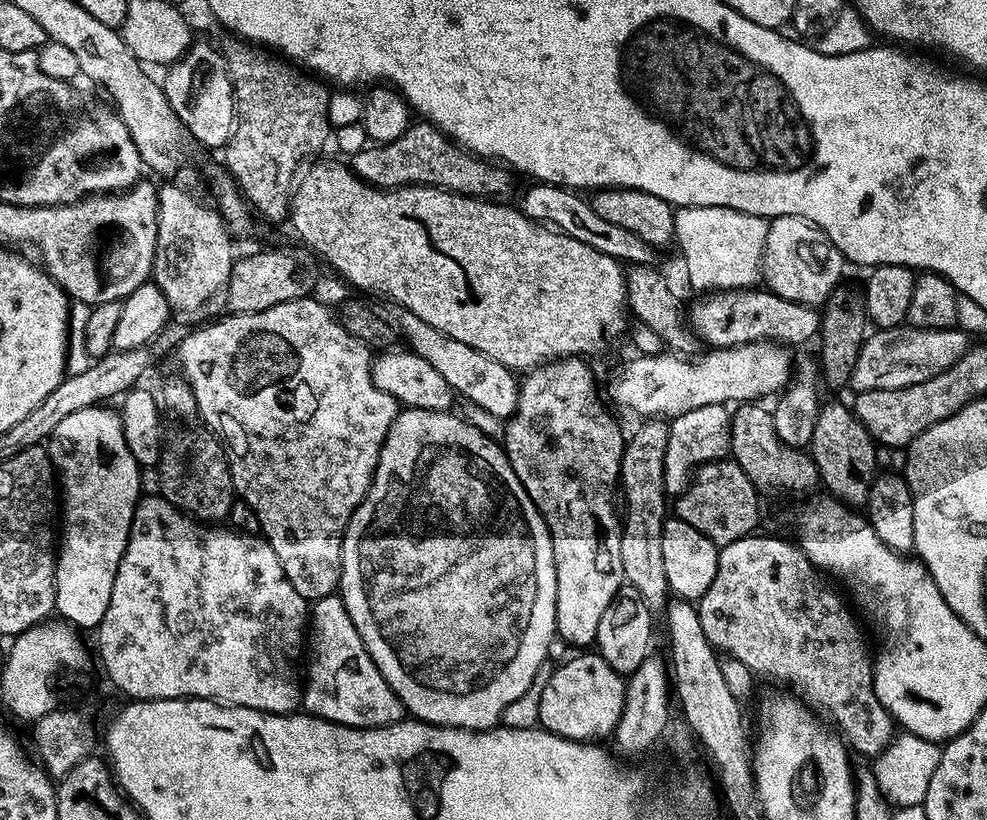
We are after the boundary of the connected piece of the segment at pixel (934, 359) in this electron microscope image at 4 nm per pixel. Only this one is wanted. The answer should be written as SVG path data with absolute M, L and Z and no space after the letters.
M881 328L864 340L854 364L851 387L856 392L866 390L902 390L906 386L918 386L942 370L950 370L958 358L970 347L970 336L960 328Z

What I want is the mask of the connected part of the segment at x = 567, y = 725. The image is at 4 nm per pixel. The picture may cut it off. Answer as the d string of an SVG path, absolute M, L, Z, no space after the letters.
M588 650L583 654L576 654L573 660L566 661L561 668L553 667L550 682L546 682L546 690L542 690L542 702L538 702L539 727L567 740L603 741L603 736L611 737L618 726L620 715L624 710L625 687L625 677L615 672L595 651Z

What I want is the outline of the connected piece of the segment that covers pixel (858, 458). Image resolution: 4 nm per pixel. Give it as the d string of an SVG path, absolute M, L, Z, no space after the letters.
M825 403L812 427L810 455L820 475L819 483L828 487L827 495L853 510L859 509L859 504L867 505L870 486L878 475L877 447L849 405Z

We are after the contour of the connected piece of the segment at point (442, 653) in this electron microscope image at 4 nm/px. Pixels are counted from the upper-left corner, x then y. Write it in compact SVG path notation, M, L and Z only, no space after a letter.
M404 408L397 411L396 421L390 426L388 437L378 458L376 473L370 490L356 507L348 526L344 530L342 542L342 570L338 595L350 614L350 622L358 630L374 666L386 678L390 690L404 703L409 717L427 724L437 724L443 728L469 728L472 732L485 732L501 723L506 706L534 682L538 666L549 659L548 651L556 634L556 567L552 535L534 502L526 494L522 482L514 474L503 447L488 436L483 436L472 424L467 424L460 416L452 416L451 411L431 412L421 408Z

